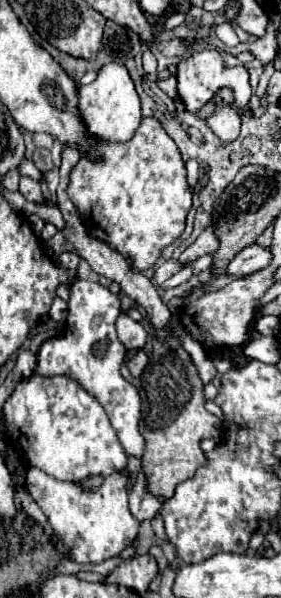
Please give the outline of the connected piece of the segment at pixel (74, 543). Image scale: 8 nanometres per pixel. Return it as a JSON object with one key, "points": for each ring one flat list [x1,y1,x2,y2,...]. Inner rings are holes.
{"points":[[31,468,27,472,25,486,39,508,45,512,55,534,71,548,73,560,77,560,79,564,97,564,113,558,127,546,131,546,139,534,139,522,127,508,127,478,121,472,107,476,103,484,93,490,75,486,71,482,59,482,43,470]]}

